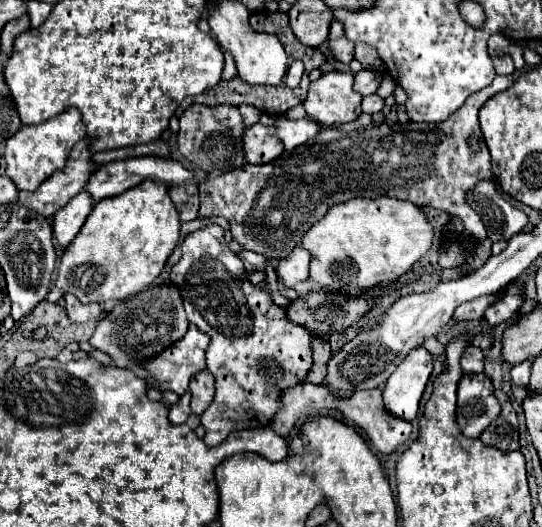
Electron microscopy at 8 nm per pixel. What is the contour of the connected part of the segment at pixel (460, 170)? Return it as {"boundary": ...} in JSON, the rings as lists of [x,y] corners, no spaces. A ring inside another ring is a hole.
{"boundary":[[[513,74],[497,76],[493,84],[469,96],[469,100],[465,100],[465,104],[441,124],[413,124],[413,122],[379,124],[355,132],[339,132],[327,128],[321,130],[313,140],[305,142],[301,148],[295,148],[293,152],[283,152],[273,162],[259,164],[259,166],[245,162],[241,168],[235,168],[233,172],[227,172],[217,178],[209,178],[205,184],[199,186],[199,196],[201,196],[199,218],[223,216],[231,226],[233,240],[239,242],[245,250],[263,254],[267,260],[283,260],[299,244],[301,228],[305,234],[309,226],[321,220],[321,216],[333,204],[347,202],[353,198],[389,196],[389,198],[413,202],[415,206],[431,206],[431,208],[447,210],[451,216],[461,218],[467,234],[475,236],[477,240],[483,240],[483,222],[477,216],[477,212],[465,202],[467,188],[471,188],[477,180],[493,178],[491,156],[485,146],[477,114],[479,108],[489,98],[509,90],[513,86],[513,80],[515,80]]]}

